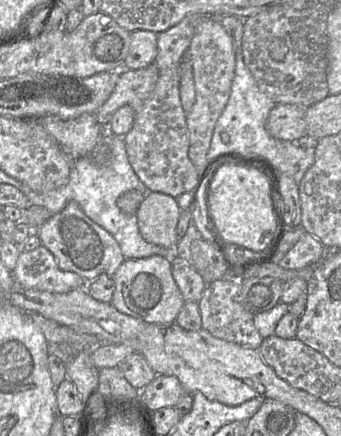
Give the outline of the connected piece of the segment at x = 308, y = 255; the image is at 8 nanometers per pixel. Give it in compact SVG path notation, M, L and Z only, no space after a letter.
M305 232L277 264L286 269L303 269L320 262L325 249L316 237Z

